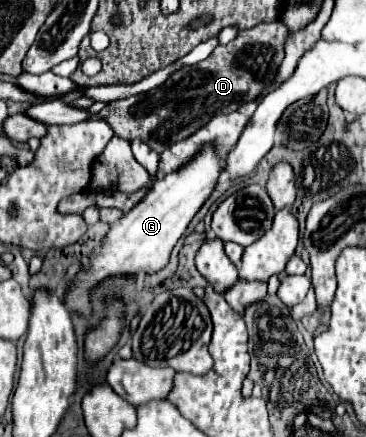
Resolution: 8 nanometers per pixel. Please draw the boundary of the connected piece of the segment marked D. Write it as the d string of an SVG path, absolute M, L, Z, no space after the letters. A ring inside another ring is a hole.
M281 21L261 23L249 31L241 31L225 47L219 45L209 55L209 59L191 67L183 67L153 91L111 101L97 113L97 117L105 119L117 137L127 141L141 139L157 153L163 153L175 141L195 133L211 117L231 113L239 105L257 99L261 91L269 87L279 63L283 61L285 35L287 27Z

